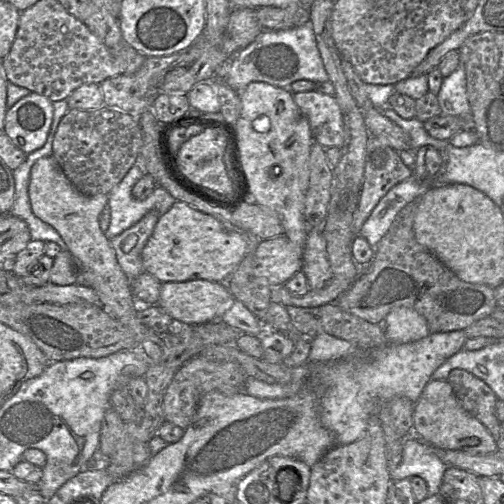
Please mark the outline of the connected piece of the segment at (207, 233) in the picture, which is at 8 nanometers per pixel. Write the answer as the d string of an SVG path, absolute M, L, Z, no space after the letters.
M175 201L161 216L142 251L144 271L161 283L207 280L221 282L230 277L247 254L247 242L237 232L225 229L214 217L197 211L182 201Z

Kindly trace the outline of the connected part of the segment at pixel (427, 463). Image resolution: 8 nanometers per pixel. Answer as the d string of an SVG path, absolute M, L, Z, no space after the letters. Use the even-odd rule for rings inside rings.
M410 434L410 436L403 440L402 459L399 465L390 473L390 479L394 482L405 478L410 479L413 476L419 476L426 481L428 497L431 497L439 494L443 475L447 467L448 466L433 452L432 447L429 444L419 437L416 437L414 434Z

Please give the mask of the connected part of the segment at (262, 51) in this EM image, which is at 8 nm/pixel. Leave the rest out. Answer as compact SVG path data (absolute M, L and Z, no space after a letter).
M310 20L291 29L263 30L248 46L225 60L215 76L234 91L243 90L250 82L265 82L289 90L296 80L329 81Z

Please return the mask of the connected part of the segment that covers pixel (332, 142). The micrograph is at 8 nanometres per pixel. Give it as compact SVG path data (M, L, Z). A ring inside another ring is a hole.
M314 90L293 93L293 100L308 119L314 142L324 148L345 144L345 126L334 95Z

